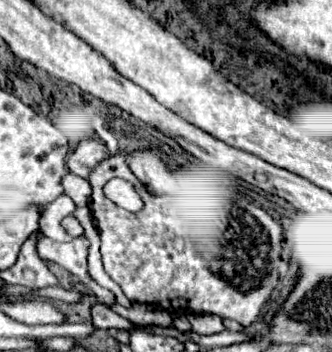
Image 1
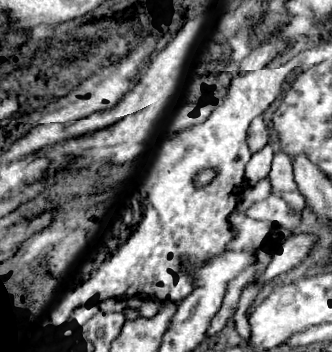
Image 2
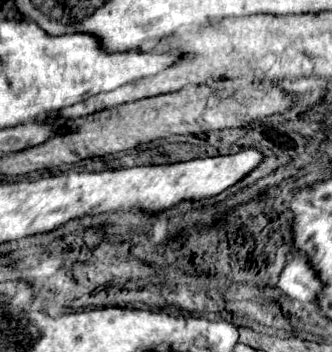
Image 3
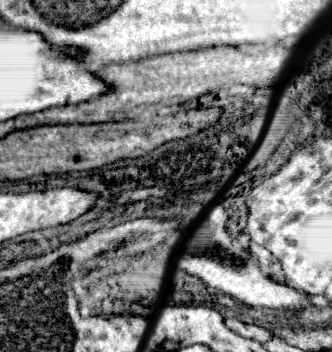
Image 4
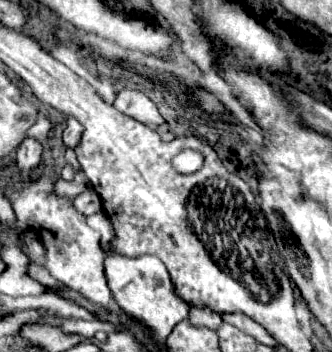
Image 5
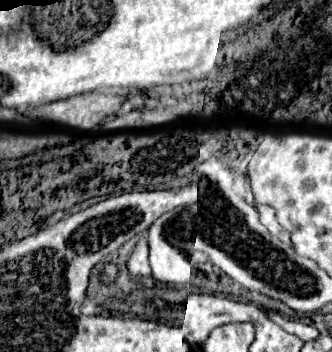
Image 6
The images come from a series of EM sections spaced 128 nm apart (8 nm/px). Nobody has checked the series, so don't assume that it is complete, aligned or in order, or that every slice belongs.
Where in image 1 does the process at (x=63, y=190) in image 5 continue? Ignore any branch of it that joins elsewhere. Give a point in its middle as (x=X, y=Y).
(x=27, y=271)

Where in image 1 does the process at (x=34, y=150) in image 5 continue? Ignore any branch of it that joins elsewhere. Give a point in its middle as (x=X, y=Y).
(x=0, y=249)

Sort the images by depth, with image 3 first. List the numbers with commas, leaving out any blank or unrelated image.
3, 4, 6, 1, 2, 5

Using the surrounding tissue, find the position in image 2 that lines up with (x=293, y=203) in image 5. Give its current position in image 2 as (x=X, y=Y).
(x=76, y=216)

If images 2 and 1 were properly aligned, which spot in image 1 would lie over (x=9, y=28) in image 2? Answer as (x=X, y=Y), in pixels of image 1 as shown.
(x=329, y=15)

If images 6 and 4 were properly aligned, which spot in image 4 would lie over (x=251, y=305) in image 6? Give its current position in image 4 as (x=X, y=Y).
(x=228, y=319)

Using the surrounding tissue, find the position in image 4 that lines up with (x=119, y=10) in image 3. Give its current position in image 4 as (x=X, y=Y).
(x=136, y=14)

